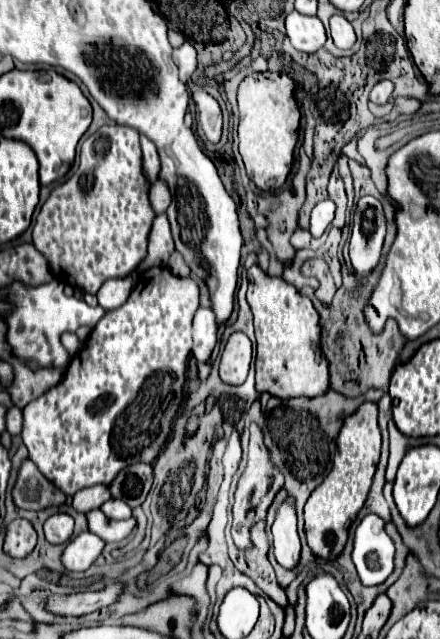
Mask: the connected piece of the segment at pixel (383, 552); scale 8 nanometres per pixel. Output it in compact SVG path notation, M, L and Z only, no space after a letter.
M366 515L362 523L356 529L354 535L354 551L352 551L352 561L356 565L358 577L364 585L380 585L388 579L388 575L394 569L394 543L384 531L384 521L378 515Z

